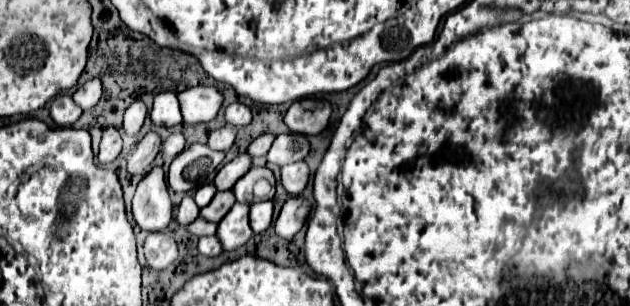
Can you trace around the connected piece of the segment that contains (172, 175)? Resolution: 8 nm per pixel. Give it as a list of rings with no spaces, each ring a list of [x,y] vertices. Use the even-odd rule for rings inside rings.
[[[193,143],[179,153],[169,167],[169,187],[175,193],[187,193],[205,183],[207,175],[213,173],[223,161],[225,153],[209,151],[209,147]]]

